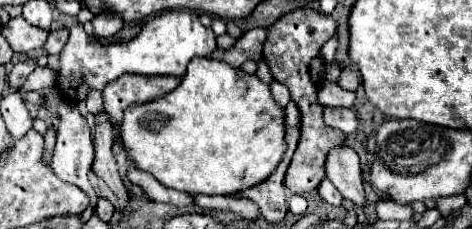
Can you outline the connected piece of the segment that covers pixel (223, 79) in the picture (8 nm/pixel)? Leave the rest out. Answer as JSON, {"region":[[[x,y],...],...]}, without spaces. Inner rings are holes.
{"region":[[[192,59],[182,83],[164,95],[144,105],[134,105],[124,111],[120,139],[136,167],[152,173],[162,185],[184,193],[232,195],[254,187],[268,179],[286,153],[284,109],[274,101],[270,85],[258,75],[248,75],[240,67],[232,67],[216,59]]]}

